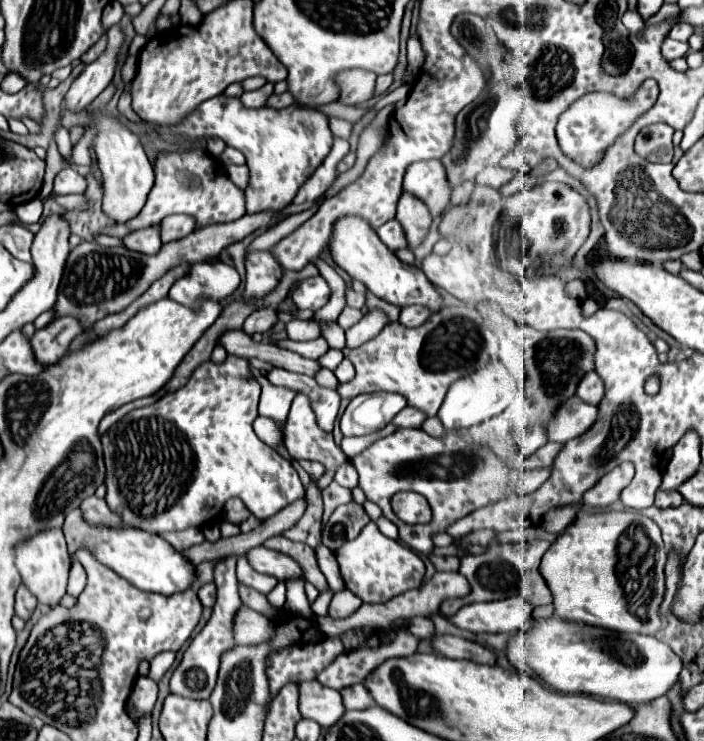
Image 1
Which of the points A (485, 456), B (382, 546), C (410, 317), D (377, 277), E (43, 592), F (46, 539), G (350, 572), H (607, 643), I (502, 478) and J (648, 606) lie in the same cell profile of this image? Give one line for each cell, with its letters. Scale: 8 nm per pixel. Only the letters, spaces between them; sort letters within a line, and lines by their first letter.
A I
B G
C
D
E F
H
J

